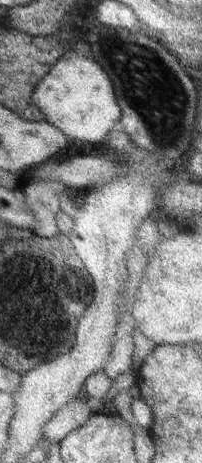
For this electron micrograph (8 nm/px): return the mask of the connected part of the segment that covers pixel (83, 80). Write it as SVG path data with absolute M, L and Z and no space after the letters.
M68 51L52 64L46 75L43 75L35 85L31 100L44 114L48 124L57 127L68 138L80 139L88 143L103 141L121 116L106 73L94 61L88 61Z

